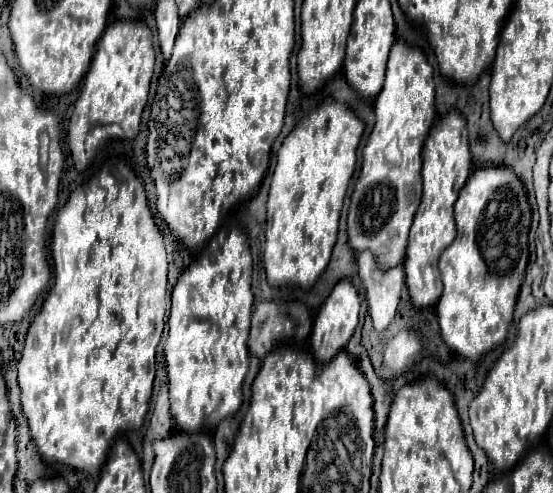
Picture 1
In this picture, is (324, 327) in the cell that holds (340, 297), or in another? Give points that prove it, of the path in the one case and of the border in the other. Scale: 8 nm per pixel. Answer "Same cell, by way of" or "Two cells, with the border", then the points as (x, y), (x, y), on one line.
Same cell, by way of (328, 310)

